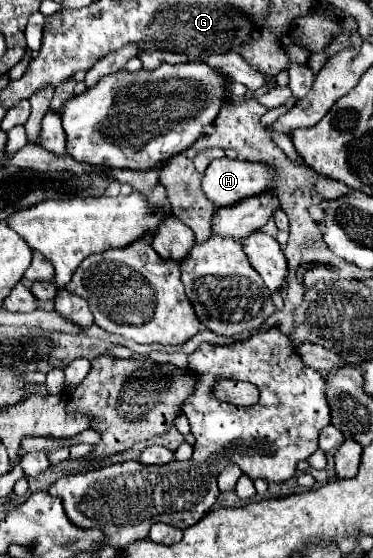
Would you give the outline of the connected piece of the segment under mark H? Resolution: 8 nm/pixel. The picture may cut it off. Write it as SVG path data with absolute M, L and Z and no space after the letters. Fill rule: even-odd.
M223 157L207 167L201 179L201 189L209 201L223 207L273 189L273 177L275 173L263 163Z

